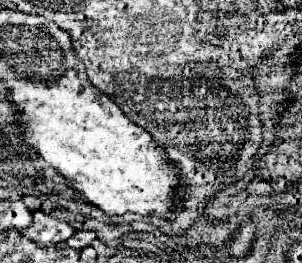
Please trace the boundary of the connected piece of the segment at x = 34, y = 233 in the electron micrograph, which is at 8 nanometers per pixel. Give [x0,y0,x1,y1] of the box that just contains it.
[22,211,74,247]

